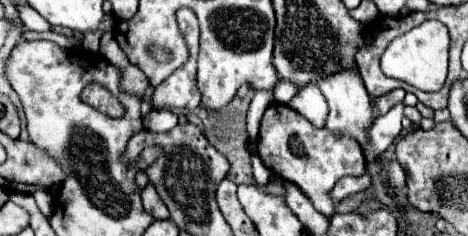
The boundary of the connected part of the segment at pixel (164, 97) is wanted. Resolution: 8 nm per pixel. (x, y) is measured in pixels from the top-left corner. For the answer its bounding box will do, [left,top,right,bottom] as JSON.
[153,25,201,109]

